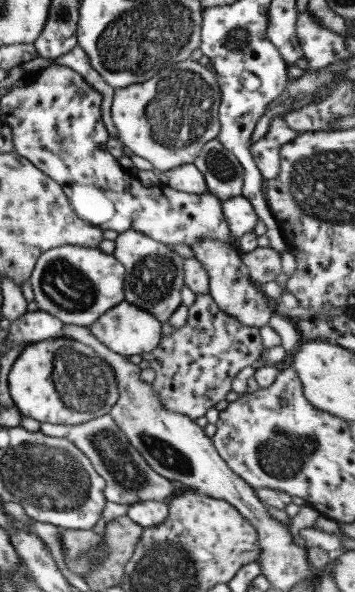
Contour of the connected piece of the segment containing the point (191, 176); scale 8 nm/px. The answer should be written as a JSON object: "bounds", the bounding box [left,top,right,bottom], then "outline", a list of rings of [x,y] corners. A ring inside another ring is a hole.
{"bounds":[159,164,207,195],"outline":[[[186,164],[159,175],[160,184],[190,195],[202,195],[207,191],[204,176],[194,164]]]}

